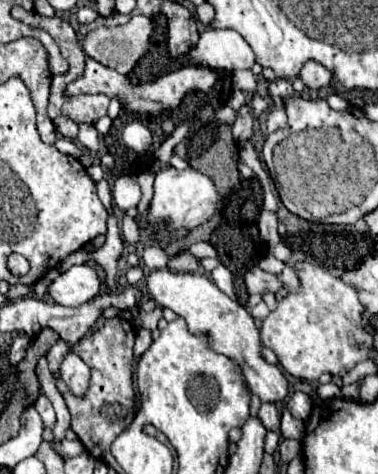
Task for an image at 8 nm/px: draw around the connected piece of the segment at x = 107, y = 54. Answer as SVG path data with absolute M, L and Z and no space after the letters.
M133 16L125 26L115 26L115 28L95 28L83 38L83 50L87 56L95 58L107 68L113 68L121 74L129 74L133 66L149 52L151 48L151 34L153 34L153 24L147 16Z

